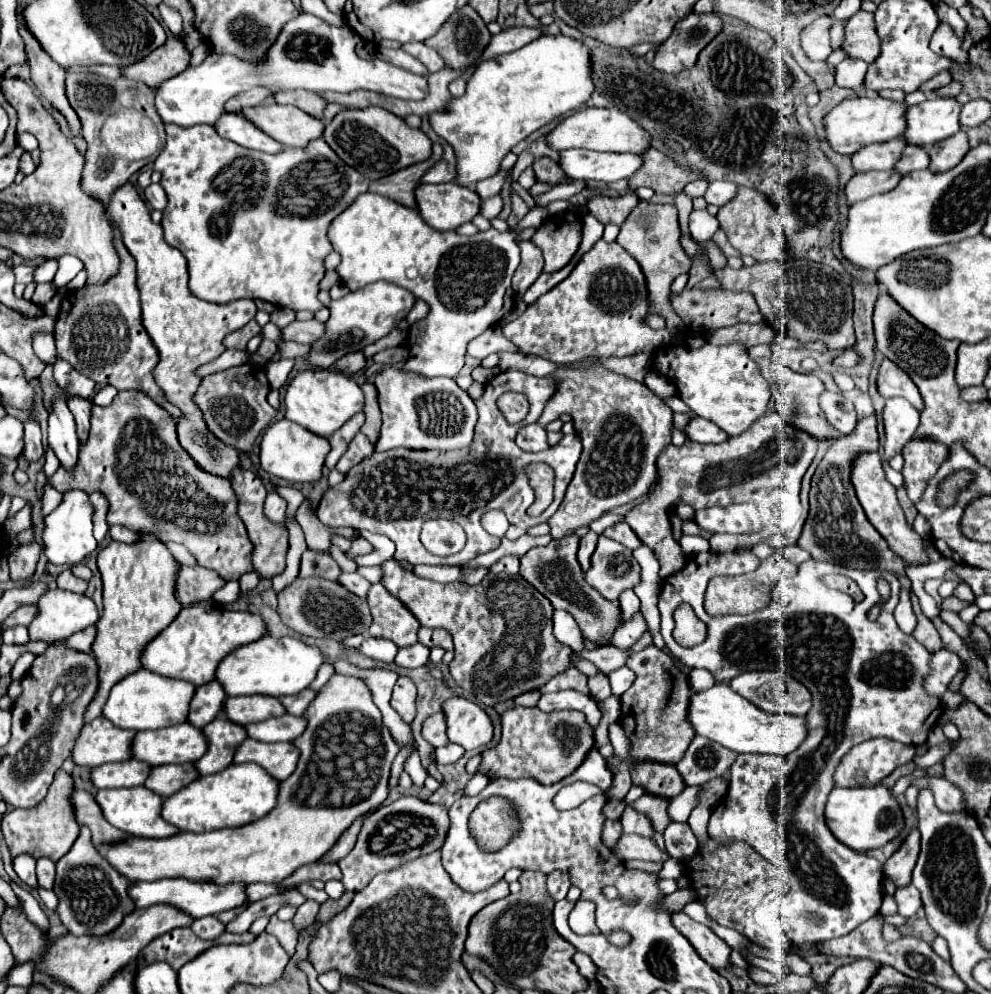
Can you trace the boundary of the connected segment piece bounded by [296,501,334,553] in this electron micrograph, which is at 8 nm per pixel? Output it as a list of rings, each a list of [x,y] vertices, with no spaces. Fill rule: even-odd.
[[[308,501],[302,503],[302,507],[298,509],[296,521],[300,523],[304,535],[306,535],[306,543],[308,549],[316,551],[316,553],[330,553],[330,533],[334,533],[334,529],[324,527],[316,515],[310,515],[308,511]]]

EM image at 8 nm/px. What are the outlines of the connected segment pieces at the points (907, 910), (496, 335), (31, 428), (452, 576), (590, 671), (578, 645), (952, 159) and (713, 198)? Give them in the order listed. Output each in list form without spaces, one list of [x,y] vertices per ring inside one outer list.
[[[912,883],[904,885],[904,887],[898,887],[896,893],[894,893],[894,901],[896,901],[898,913],[902,917],[912,917],[922,907],[920,893],[918,893],[918,889]]]
[[[500,325],[490,327],[486,333],[478,335],[478,337],[472,339],[470,345],[468,345],[468,355],[470,355],[470,357],[476,357],[476,359],[484,359],[484,357],[488,357],[490,353],[496,353],[496,351],[519,353],[516,345],[510,343],[510,341],[502,335]]]
[[[28,419],[26,421],[26,447],[24,447],[24,455],[30,461],[36,461],[38,457],[42,457],[44,449],[42,449],[42,429],[40,423],[36,419]]]
[[[416,565],[414,573],[424,577],[424,579],[434,579],[434,581],[442,581],[442,583],[464,583],[462,581],[462,573],[458,567],[426,567],[426,565]]]
[[[574,652],[570,655],[571,662],[574,663],[574,666],[584,673],[587,677],[595,676],[600,673],[594,664],[585,659],[578,659]]]
[[[554,611],[554,637],[558,641],[562,641],[564,645],[568,643],[574,651],[582,651],[584,645],[582,645],[582,631],[578,627],[578,623],[574,621],[574,617],[568,613],[568,611]]]
[[[958,131],[956,135],[932,145],[928,149],[928,155],[930,155],[930,171],[934,173],[942,173],[942,171],[948,171],[952,167],[956,167],[962,157],[968,153],[968,137],[966,133]]]
[[[712,181],[704,193],[704,199],[706,203],[710,205],[718,205],[722,207],[724,203],[730,201],[730,197],[736,193],[736,185],[732,185],[730,181]]]

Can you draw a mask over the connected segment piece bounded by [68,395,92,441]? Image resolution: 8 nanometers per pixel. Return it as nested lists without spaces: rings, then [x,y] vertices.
[[[76,395],[76,397],[72,397],[68,401],[68,407],[70,407],[70,411],[72,411],[74,419],[76,419],[80,441],[84,441],[86,435],[88,435],[88,429],[90,429],[90,409],[92,409],[92,405],[90,405],[88,399]]]

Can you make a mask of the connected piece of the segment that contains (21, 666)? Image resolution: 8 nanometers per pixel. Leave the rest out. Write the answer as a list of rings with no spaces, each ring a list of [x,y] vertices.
[[[24,653],[18,661],[16,661],[16,665],[14,665],[14,669],[12,669],[12,673],[10,673],[10,679],[18,679],[18,677],[22,677],[28,669],[30,669],[30,665],[32,665],[32,661],[36,659],[36,655],[32,655],[32,653]]]

